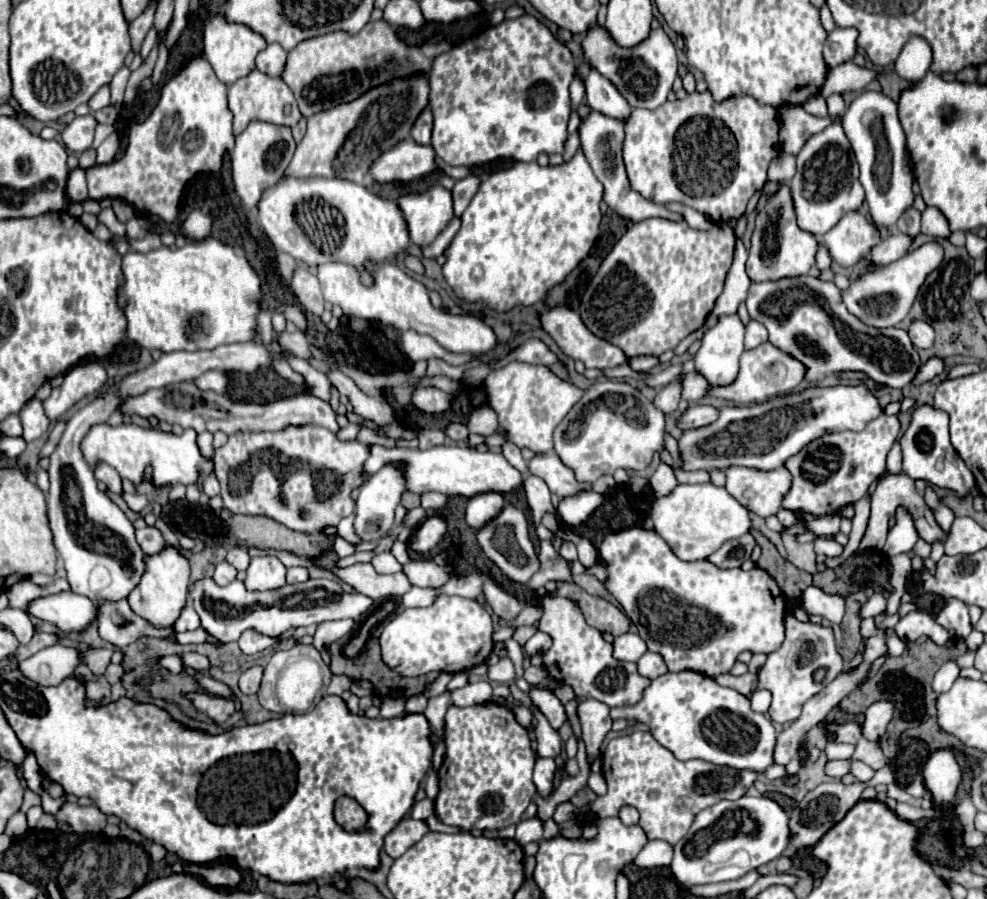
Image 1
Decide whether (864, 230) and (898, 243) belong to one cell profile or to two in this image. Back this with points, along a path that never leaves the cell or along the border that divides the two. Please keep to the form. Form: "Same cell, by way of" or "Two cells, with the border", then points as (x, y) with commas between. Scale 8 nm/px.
Two cells, with the border (868, 259), (870, 253), (872, 252), (872, 249), (875, 246), (877, 246), (877, 244), (879, 244), (880, 241), (882, 241), (883, 237)

